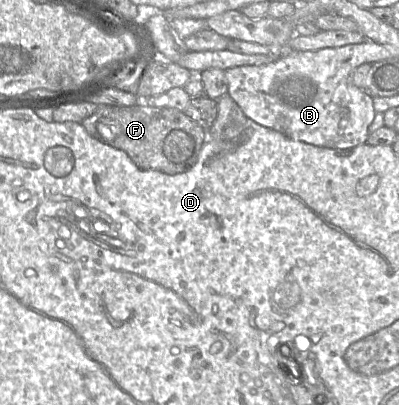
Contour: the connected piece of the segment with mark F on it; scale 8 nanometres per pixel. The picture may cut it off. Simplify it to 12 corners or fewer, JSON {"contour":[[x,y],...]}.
{"contour":[[99,105],[81,124],[139,168],[192,169],[207,131],[185,112]]}

